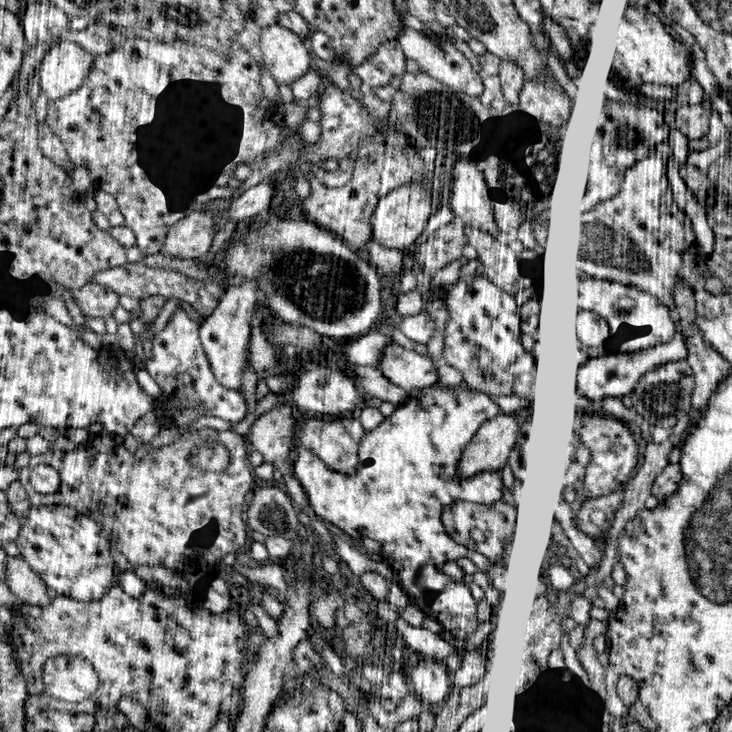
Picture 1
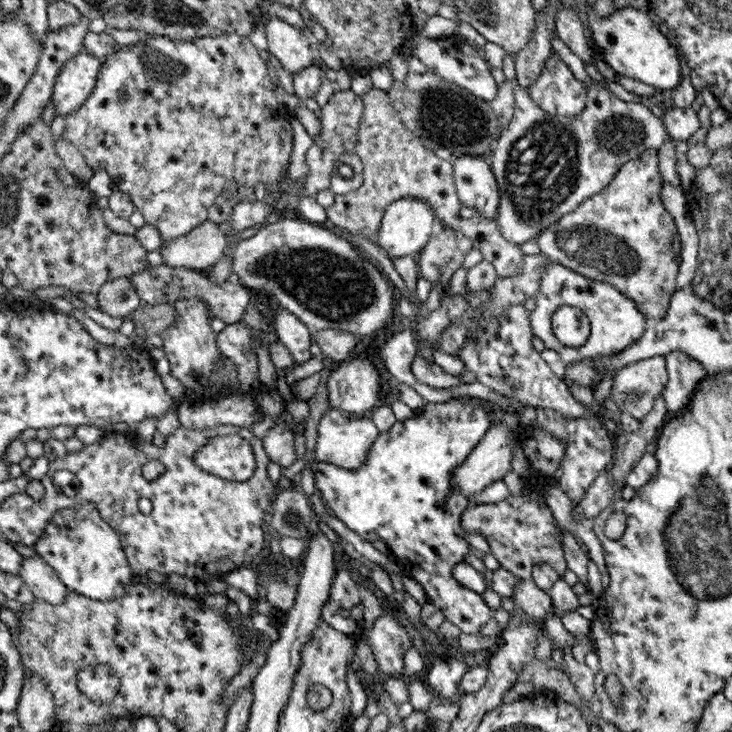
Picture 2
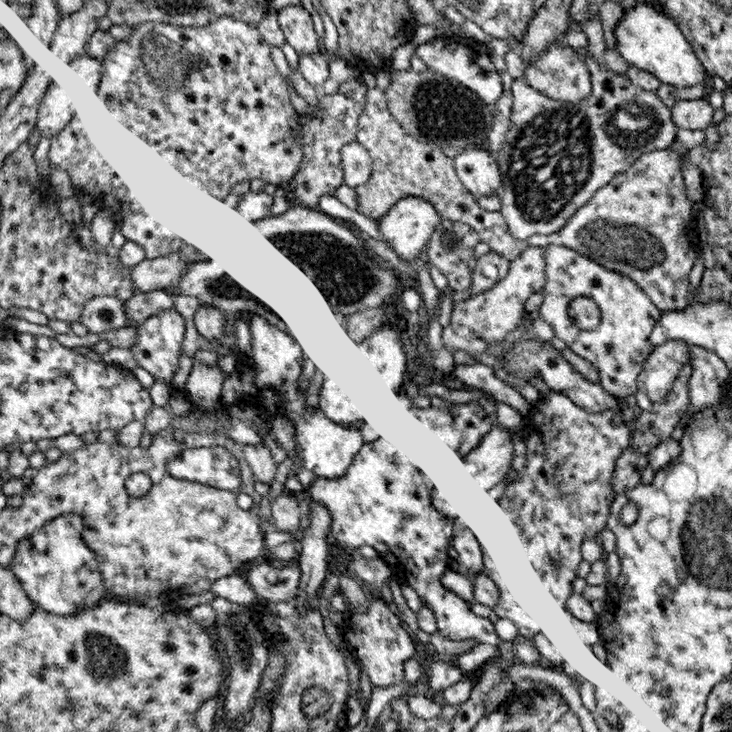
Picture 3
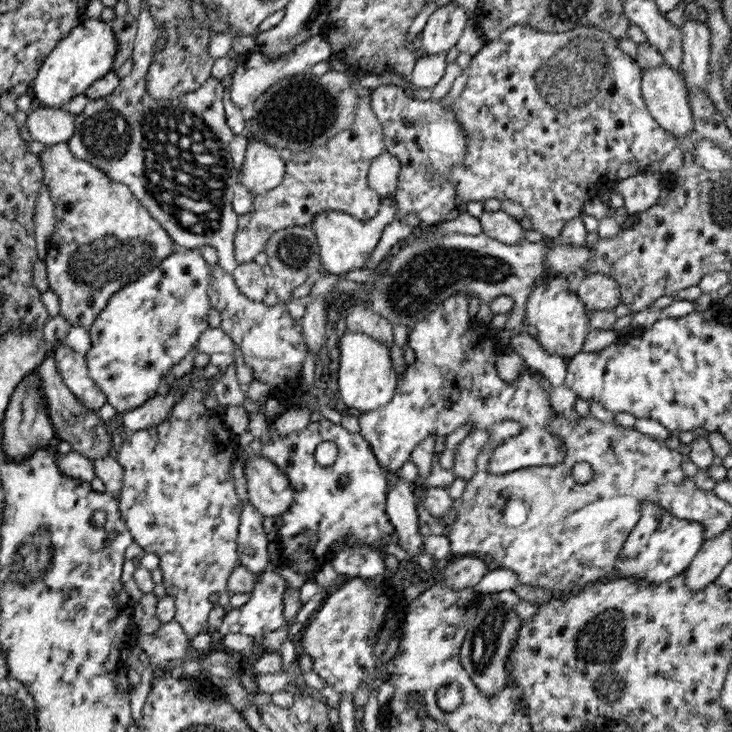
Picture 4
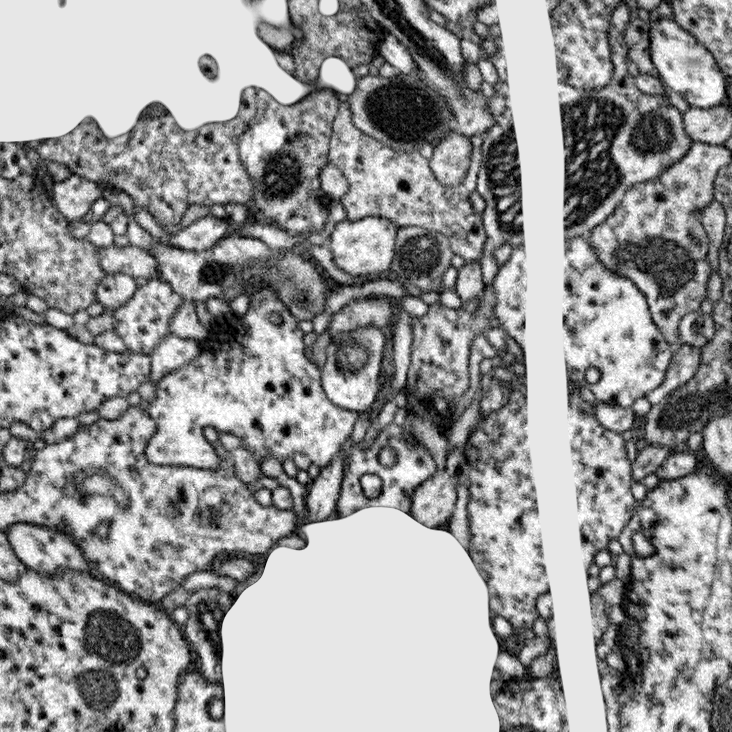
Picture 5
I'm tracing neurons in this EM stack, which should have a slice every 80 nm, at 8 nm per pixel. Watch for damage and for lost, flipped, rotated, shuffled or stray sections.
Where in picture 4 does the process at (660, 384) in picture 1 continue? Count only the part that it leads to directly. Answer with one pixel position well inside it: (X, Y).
(71, 365)

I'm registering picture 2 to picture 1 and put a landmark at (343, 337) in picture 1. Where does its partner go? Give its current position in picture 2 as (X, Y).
(361, 340)

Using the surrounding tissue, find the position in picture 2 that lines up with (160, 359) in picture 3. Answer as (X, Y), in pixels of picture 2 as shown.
(179, 342)

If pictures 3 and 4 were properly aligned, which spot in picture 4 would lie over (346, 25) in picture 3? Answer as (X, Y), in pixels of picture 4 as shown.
(391, 31)

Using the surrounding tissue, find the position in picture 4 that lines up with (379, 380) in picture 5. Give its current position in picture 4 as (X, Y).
(336, 379)

